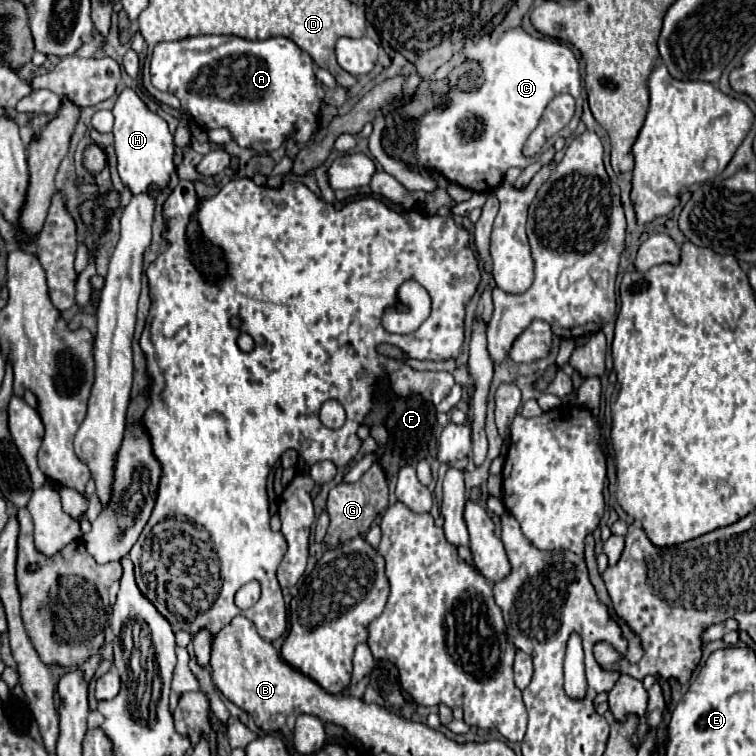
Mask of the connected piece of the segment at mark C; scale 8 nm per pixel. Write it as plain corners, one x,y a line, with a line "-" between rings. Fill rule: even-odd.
521,27
507,31
497,43
491,43
489,35
483,35
475,43
467,43
463,53
467,61
479,63
485,81
475,93
451,87
443,107
425,115
417,139
417,163
469,191
489,193
501,185
509,167
521,167
521,163
527,167
537,159
537,155
525,157
523,145
555,95
569,93
581,103
579,63
565,43
535,39
-
473,117
483,119
485,129
479,139
463,137
459,131
459,121

